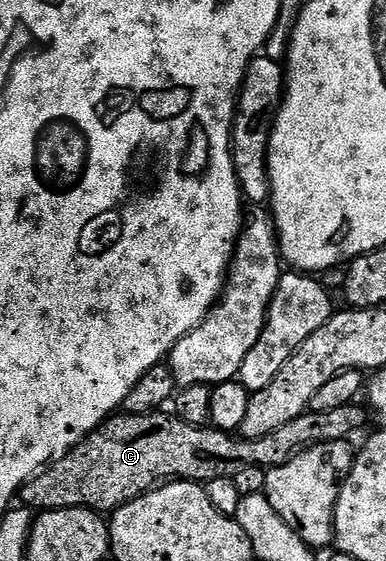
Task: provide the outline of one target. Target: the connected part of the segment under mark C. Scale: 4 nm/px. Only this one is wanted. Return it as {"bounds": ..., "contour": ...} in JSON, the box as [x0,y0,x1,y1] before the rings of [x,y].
{"bounds":[18,402,370,513],"contour":[[[359,402],[347,403],[342,405],[342,409],[326,409],[325,411],[307,410],[304,414],[294,417],[294,421],[288,422],[286,425],[282,425],[282,429],[277,429],[276,432],[270,433],[270,437],[258,437],[257,439],[246,439],[236,433],[229,433],[227,431],[220,431],[214,426],[199,427],[198,425],[190,425],[186,421],[182,421],[175,414],[169,413],[153,413],[150,415],[130,415],[127,413],[117,413],[112,416],[111,419],[107,419],[103,425],[94,433],[90,433],[78,444],[75,449],[69,454],[65,455],[63,459],[57,459],[51,465],[44,468],[39,475],[35,475],[33,479],[20,490],[18,499],[25,507],[35,509],[37,512],[53,511],[54,509],[66,509],[67,507],[85,507],[91,511],[99,511],[101,513],[111,513],[118,510],[122,504],[128,503],[131,499],[136,499],[140,495],[146,494],[147,491],[151,491],[154,487],[159,487],[161,483],[167,483],[169,481],[175,481],[177,479],[186,479],[194,483],[205,484],[209,479],[227,479],[234,476],[240,469],[246,469],[247,466],[258,466],[262,468],[277,467],[282,463],[288,462],[297,451],[306,448],[313,447],[319,443],[325,443],[326,441],[338,441],[339,439],[351,440],[352,434],[355,431],[360,431],[367,425],[368,419],[370,423],[370,415],[363,406],[360,408]]]}

